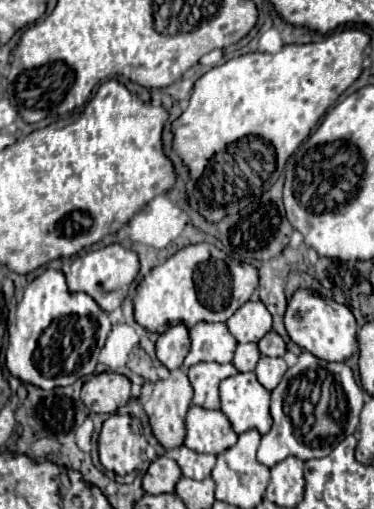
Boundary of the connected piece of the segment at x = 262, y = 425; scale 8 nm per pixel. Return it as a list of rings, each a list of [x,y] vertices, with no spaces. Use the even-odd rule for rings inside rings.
[[[238,373],[222,381],[220,399],[222,413],[238,435],[250,429],[260,431],[260,435],[270,431],[270,391],[258,383],[254,373]]]

